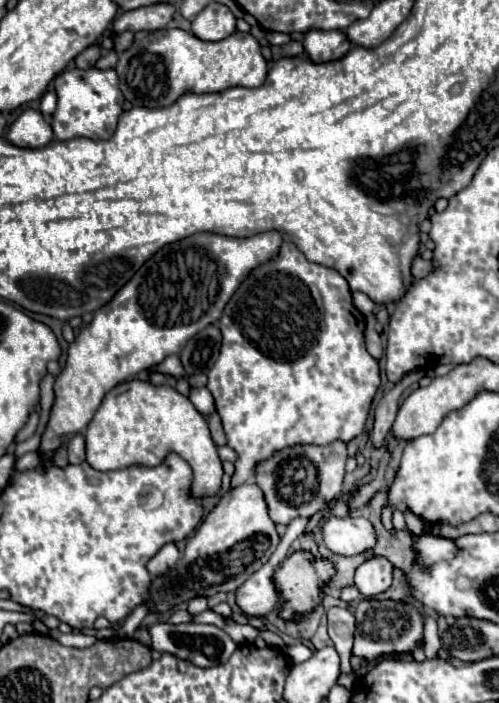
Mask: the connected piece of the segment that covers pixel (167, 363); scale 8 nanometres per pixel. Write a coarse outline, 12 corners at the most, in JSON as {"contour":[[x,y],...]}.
{"contour":[[179,356],[165,358],[159,372],[171,376],[185,376]]}

